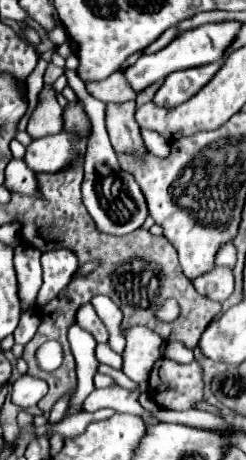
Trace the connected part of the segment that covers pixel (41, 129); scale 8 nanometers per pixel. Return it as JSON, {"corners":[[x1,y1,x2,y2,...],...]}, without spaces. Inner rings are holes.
{"corners":[[48,64,48,70,44,74,44,87,42,92,38,94,38,104,32,110,28,124,26,124,26,132,32,138,40,138,46,134,58,134,62,130,62,108,56,102,56,90,54,90,54,82,58,80,58,76,62,76,62,68]]}

